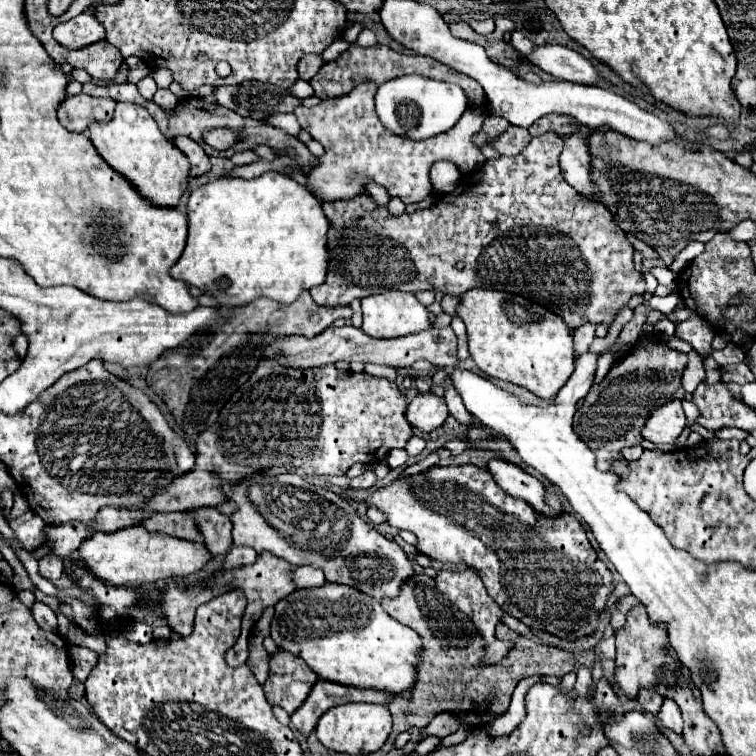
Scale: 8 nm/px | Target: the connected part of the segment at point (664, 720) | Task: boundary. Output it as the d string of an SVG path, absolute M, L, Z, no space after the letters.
M664 699L664 705L662 705L660 713L658 713L658 719L660 719L660 723L662 723L664 727L668 727L668 729L672 729L674 733L682 735L682 715L680 715L678 705L674 705L674 701Z

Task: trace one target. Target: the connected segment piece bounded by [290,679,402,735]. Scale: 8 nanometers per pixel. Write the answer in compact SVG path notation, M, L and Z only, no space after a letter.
M320 679L314 683L310 695L300 705L300 709L296 709L290 717L292 717L292 725L302 735L308 735L310 731L314 731L314 725L320 719L320 715L326 713L330 707L344 705L344 703L388 705L398 697L402 697L402 695L394 695L394 693L378 691L378 689L356 689L356 687L348 687L348 685Z

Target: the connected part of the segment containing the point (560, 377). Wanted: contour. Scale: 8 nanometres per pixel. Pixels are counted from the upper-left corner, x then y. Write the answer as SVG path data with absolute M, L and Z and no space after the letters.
M470 289L460 297L458 317L466 323L470 355L490 377L526 387L542 399L552 399L574 371L572 329L548 309L520 295L492 289Z

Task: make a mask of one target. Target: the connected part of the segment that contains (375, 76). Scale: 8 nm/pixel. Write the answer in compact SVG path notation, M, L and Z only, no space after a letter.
M352 45L348 51L344 51L334 63L326 63L324 67L320 67L320 71L316 73L314 79L310 79L310 85L314 87L314 95L318 95L320 99L328 99L328 97L342 97L346 93L350 93L350 89L354 89L354 85L362 83L362 81L370 81L370 83L376 83L376 85L382 85L384 81L388 79L394 79L398 75L406 75L406 73L416 73L416 75L422 75L422 77L430 77L430 79L436 79L436 81L448 81L448 83L458 83L470 105L472 107L478 107L478 109L486 109L486 95L482 91L482 87L462 75L462 73L456 73L456 71L450 71L446 65L440 65L438 61L434 59L428 59L428 57L412 57L412 55L402 55L398 51L392 51L392 49L378 49L378 47L372 47L372 49L360 49L356 45Z

